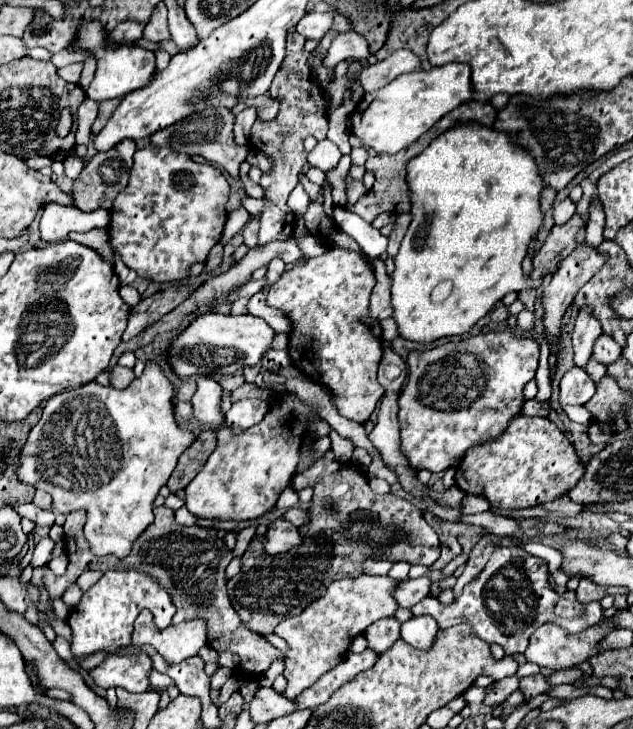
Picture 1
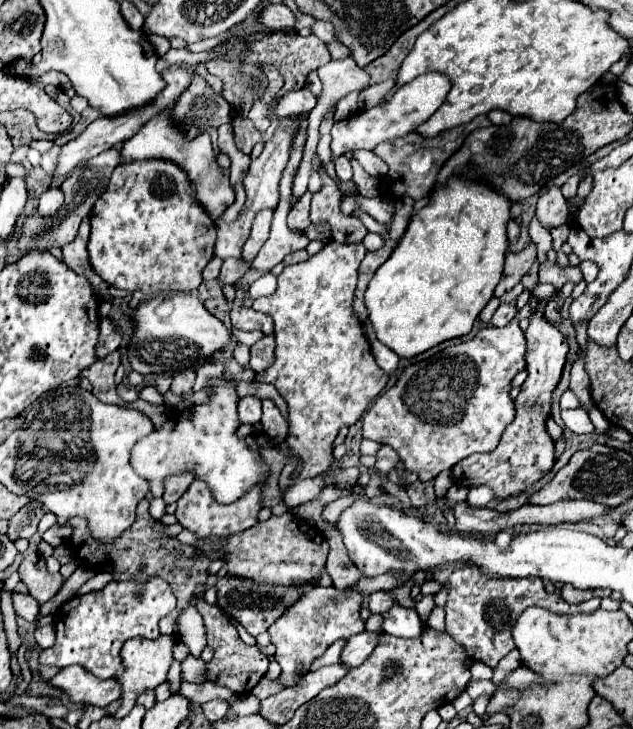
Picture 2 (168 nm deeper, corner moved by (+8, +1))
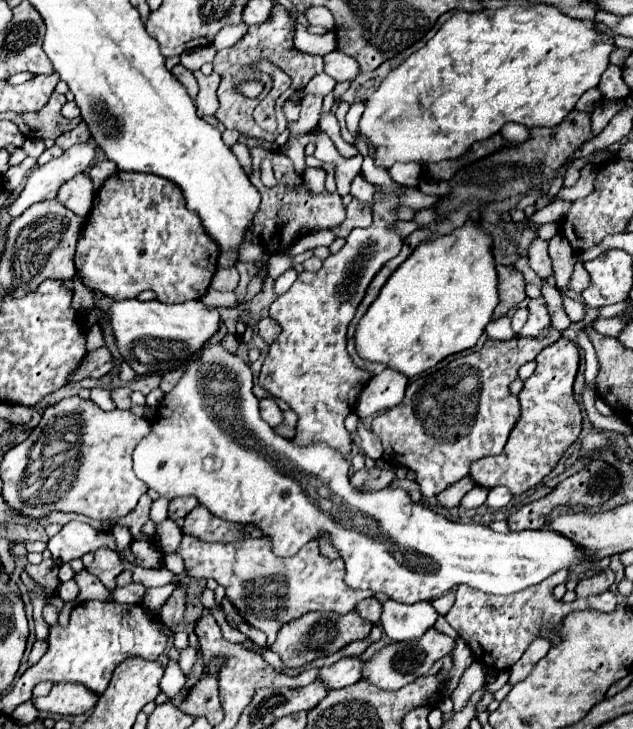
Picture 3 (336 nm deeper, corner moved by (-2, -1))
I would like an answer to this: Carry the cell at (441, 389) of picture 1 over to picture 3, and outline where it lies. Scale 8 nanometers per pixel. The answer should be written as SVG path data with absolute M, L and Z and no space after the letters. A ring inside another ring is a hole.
M558 332L544 340L520 334L510 340L486 340L480 350L462 354L440 370L410 382L404 400L372 420L372 432L384 446L382 460L412 468L422 496L430 498L468 476L474 460L500 454L520 418L520 404L510 392L510 384L518 378L518 368L534 360L556 338Z

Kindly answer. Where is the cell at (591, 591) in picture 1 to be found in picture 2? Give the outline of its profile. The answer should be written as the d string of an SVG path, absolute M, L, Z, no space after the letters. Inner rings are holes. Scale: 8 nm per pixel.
M564 584L564 586L562 586L562 598L564 598L566 602L570 602L570 604L584 602L584 600L590 600L590 598L594 598L594 596L606 598L606 596L610 596L610 592L612 592L612 590L602 590L602 588L596 588L596 590L578 590L578 588L570 586L570 584Z

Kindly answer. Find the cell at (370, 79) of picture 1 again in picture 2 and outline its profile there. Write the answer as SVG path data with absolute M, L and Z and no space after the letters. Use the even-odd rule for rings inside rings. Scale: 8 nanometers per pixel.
M340 58L340 60L330 60L326 66L318 68L318 78L322 80L322 94L318 98L318 104L316 108L310 112L308 116L308 140L306 140L306 146L304 146L304 158L300 162L300 168L298 168L298 174L294 178L294 186L292 186L292 192L296 196L302 196L306 192L306 186L308 186L308 178L310 178L310 172L312 172L312 158L316 156L316 144L318 144L318 126L322 122L322 116L338 104L338 100L342 96L346 96L348 92L354 92L354 90L364 90L368 86L368 80L370 76L356 66L356 62L352 58Z

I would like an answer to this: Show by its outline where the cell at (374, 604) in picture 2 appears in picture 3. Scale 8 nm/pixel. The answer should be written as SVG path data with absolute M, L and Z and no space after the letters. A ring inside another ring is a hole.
M366 598L366 600L362 600L362 602L356 606L356 610L358 610L360 616L364 616L368 622L378 624L378 620L380 620L380 616L382 616L382 602L378 602L376 598Z

